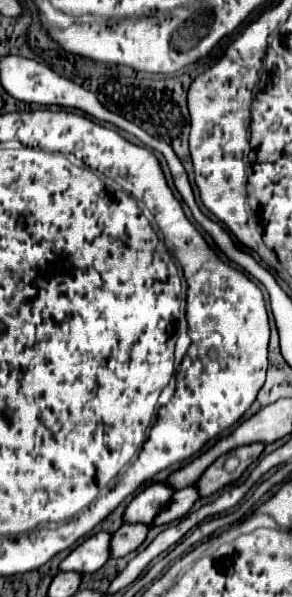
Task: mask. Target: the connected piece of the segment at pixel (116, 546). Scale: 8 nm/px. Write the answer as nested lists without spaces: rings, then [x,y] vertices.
[[[123,524],[111,534],[111,558],[123,558],[137,550],[143,544],[147,532],[149,528],[145,524]]]

